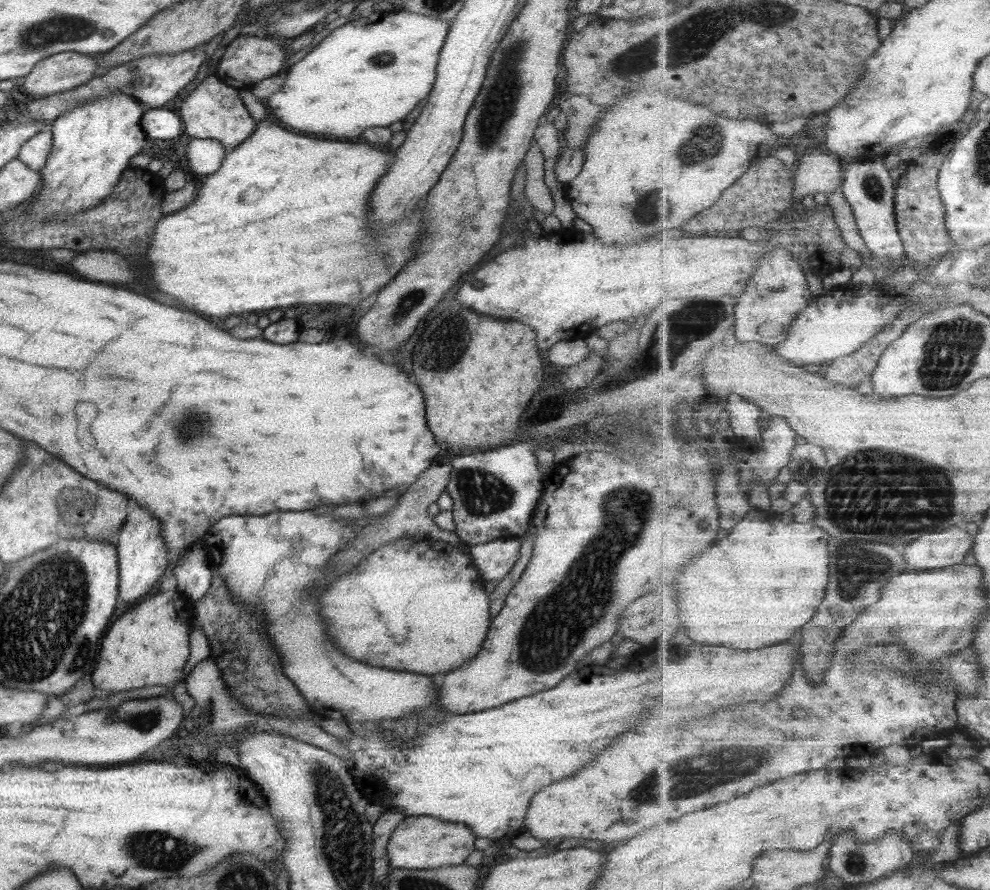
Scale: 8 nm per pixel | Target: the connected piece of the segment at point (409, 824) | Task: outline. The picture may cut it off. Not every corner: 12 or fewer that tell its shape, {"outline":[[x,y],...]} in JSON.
{"outline":[[407,816],[389,837],[391,868],[463,864],[473,832]]}

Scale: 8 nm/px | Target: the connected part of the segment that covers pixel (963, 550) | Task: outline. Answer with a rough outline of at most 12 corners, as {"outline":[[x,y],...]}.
{"outline":[[959,526],[905,545],[919,571],[961,564],[974,537]]}

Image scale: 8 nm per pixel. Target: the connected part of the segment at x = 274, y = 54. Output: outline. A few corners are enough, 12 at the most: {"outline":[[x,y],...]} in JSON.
{"outline":[[232,33],[213,76],[245,90],[283,71],[276,38]]}

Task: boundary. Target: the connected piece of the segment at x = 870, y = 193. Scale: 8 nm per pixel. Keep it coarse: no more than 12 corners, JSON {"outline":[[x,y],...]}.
{"outline":[[882,157],[844,164],[844,197],[873,258],[905,263]]}

